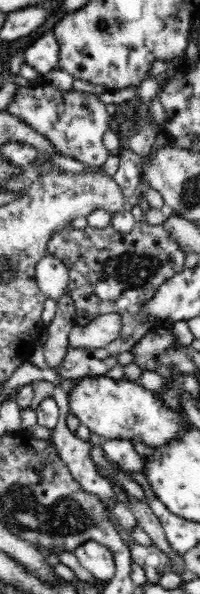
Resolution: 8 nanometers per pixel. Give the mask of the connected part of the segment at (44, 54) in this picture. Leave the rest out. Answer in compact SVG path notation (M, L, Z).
M47 33L24 50L23 62L43 77L56 69L58 54L59 47L54 33Z

